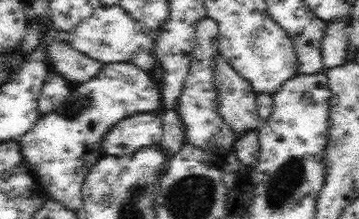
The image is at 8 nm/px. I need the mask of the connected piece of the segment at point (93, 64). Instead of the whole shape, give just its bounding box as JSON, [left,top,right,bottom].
[42,31,103,84]

